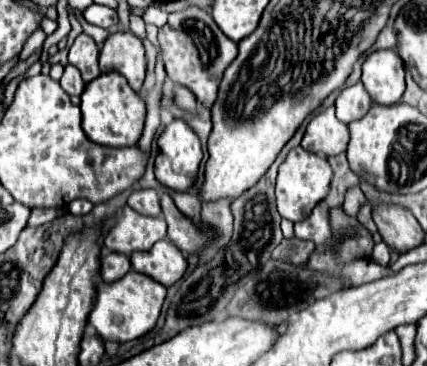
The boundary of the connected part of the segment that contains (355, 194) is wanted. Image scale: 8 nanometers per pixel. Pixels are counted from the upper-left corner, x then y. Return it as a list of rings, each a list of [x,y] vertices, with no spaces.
[[[352,187],[352,189],[348,189],[348,193],[346,193],[346,199],[344,199],[342,209],[344,209],[346,215],[356,217],[358,211],[360,211],[360,207],[364,205],[364,201],[366,201],[366,197],[364,197],[362,189],[360,189],[360,187]]]

